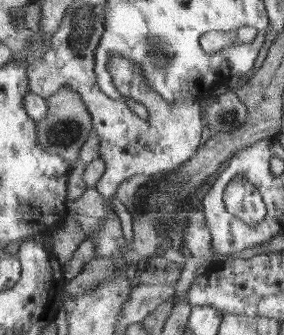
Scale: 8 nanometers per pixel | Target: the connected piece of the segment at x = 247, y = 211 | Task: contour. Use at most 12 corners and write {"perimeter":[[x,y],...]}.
{"perimeter":[[243,178],[225,190],[227,210],[251,226],[268,210],[260,191]]}

